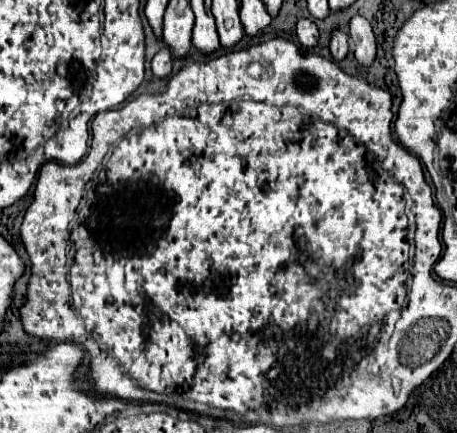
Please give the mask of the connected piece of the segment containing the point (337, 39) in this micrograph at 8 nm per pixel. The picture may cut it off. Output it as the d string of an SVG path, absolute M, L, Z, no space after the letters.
M333 29L333 31L331 31L329 49L331 49L331 55L333 55L335 61L339 61L339 59L343 59L343 57L347 55L347 49L349 49L347 39L349 39L347 33L343 33L341 29Z

